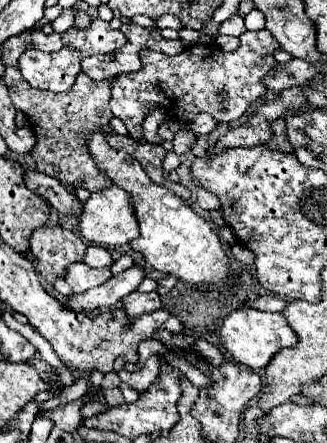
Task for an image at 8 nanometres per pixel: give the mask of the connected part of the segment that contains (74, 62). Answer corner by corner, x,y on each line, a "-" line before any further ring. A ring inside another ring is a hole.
94,19
92,25
88,29
68,29
62,33
62,41
64,47
58,53
40,53
34,49
26,49
26,53
20,57
18,65
22,71
22,77
36,89
46,89
46,91
68,91
74,85
74,79
80,71
80,63
82,59
90,57
90,55
100,55
100,53
108,53
115,49
121,48
127,42
122,31
114,31
110,29
110,25
102,19

